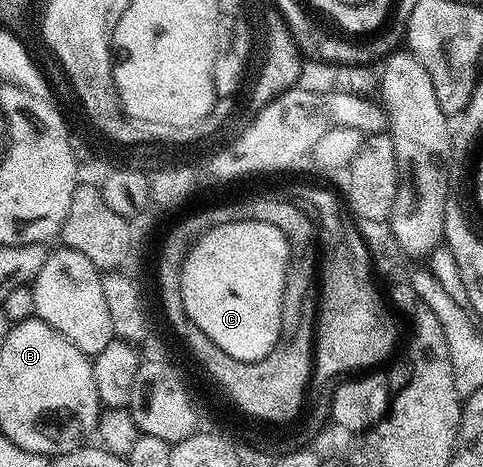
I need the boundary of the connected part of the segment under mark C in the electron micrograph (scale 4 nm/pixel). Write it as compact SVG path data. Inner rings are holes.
M237 222L223 224L219 228L211 228L211 232L203 235L189 249L189 255L183 264L183 272L181 273L181 299L183 300L185 315L209 339L218 342L219 347L223 348L223 352L227 352L227 356L235 356L235 360L243 360L244 362L263 360L263 356L267 356L272 348L274 348L276 341L279 340L278 311L281 309L281 301L283 300L283 288L287 285L285 273L287 272L288 262L289 244L284 238L283 232L279 232L279 228L275 228L271 224L267 224L266 222Z

